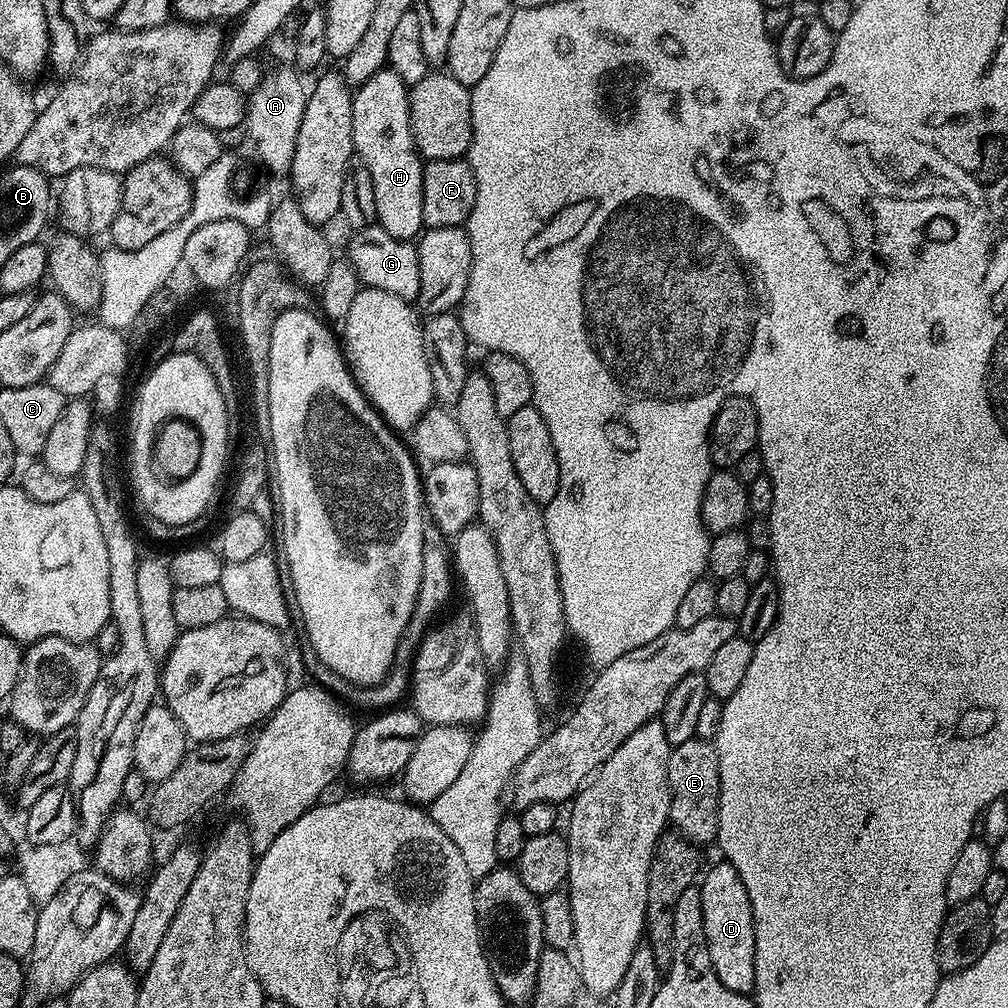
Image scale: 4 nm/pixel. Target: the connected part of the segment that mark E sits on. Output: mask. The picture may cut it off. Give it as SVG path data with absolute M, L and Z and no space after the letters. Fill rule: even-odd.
M693 738L675 745L668 759L668 789L671 827L691 844L712 844L718 834L720 817L720 767L715 743Z

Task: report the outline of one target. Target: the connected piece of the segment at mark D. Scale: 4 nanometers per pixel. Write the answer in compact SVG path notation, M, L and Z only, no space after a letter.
M727 862L719 863L709 872L707 869L698 884L702 898L702 922L706 930L706 942L710 946L710 962L714 962L718 982L722 982L726 990L748 994L754 986L752 903L746 894L746 886L742 886L742 878L738 878L738 870L734 870L734 866Z

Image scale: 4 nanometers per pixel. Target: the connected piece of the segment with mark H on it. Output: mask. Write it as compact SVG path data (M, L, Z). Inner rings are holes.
M381 70L355 89L352 97L352 147L355 155L370 170L374 181L374 210L376 224L396 240L415 241L424 228L422 218L422 178L425 161L416 151L416 143L410 130L409 85L391 70Z

